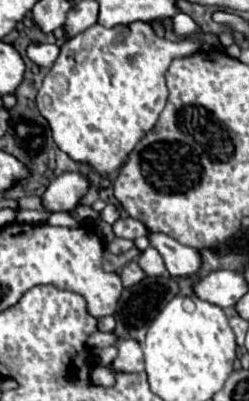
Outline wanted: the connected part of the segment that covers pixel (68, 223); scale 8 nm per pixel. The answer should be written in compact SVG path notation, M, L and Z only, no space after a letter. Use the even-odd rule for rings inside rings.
M53 213L50 219L46 221L48 225L62 225L62 227L78 227L80 223L70 215L70 213Z

